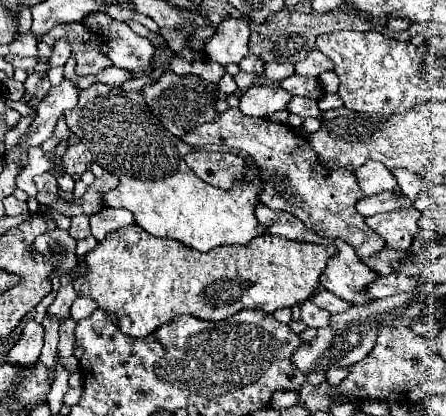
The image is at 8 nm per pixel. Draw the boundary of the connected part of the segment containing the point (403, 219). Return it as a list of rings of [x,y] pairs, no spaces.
[[[403,208],[403,210],[395,210],[387,214],[367,216],[365,222],[373,232],[377,232],[387,242],[387,246],[409,252],[411,242],[419,232],[419,218],[421,218],[419,210]]]

